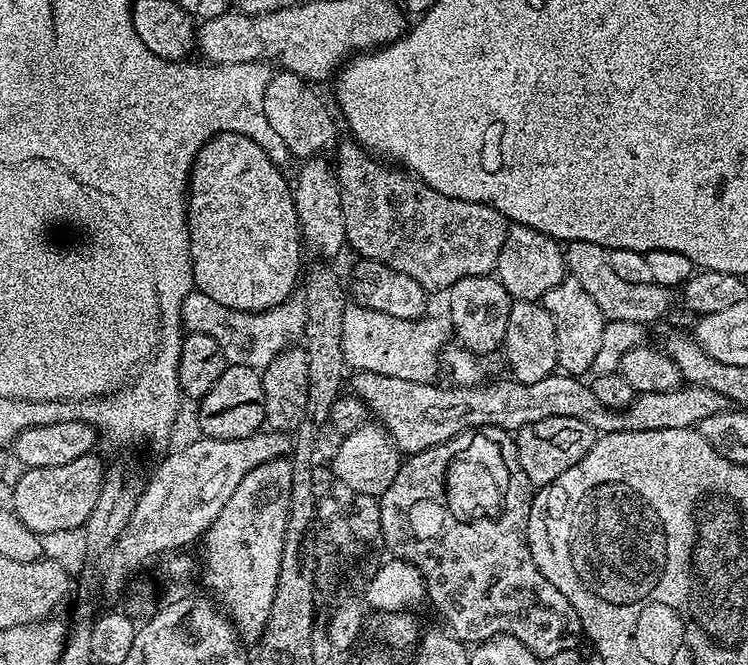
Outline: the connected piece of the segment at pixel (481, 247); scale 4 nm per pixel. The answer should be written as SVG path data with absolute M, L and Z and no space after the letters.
M355 142L347 143L348 144L341 143L339 145L338 151L335 153L337 156L336 161L334 160L334 167L336 177L340 180L342 210L346 218L346 244L349 249L353 248L353 250L357 252L355 254L357 257L365 260L373 260L374 262L382 262L402 274L410 274L410 278L414 278L414 282L418 282L418 286L422 286L425 292L429 294L435 294L435 292L440 291L440 293L443 293L445 290L452 288L454 282L458 282L462 278L474 278L475 276L487 276L495 273L498 254L502 250L502 242L506 242L506 234L510 227L510 222L505 216L498 210L491 208L488 204L466 202L465 200L459 200L453 196L438 194L438 190L434 190L429 184L423 184L418 176L411 175L407 171L392 170L396 172L388 172L389 165L387 163L381 162L377 157L369 154L365 149L361 148L359 144Z

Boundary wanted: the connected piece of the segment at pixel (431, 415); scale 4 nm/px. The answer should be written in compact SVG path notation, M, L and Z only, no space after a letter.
M560 370L533 384L523 384L517 380L505 378L505 380L496 380L493 384L481 382L472 387L449 386L450 388L439 388L439 383L436 382L431 384L406 382L406 378L390 378L390 374L373 372L356 372L353 377L351 391L368 407L369 413L375 417L380 427L388 432L395 447L404 454L415 454L437 448L439 444L453 440L469 430L500 428L503 432L515 434L534 422L543 422L545 418L578 418L578 422L586 422L586 426L590 426L597 434L609 436L615 432L696 428L706 418L712 417L713 414L722 414L730 408L730 402L725 396L718 394L718 390L710 390L710 386L690 383L685 383L674 390L642 392L633 398L627 408L611 408L598 402L598 394L594 394L591 383L585 382L581 377L567 375Z

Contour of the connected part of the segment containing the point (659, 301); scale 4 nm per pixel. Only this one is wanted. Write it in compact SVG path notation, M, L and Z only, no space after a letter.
M569 240L566 244L567 271L594 298L598 310L602 310L605 321L638 322L651 326L655 320L663 321L674 305L673 293L657 284L635 284L618 278L618 274L610 266L609 249L598 246L594 242Z

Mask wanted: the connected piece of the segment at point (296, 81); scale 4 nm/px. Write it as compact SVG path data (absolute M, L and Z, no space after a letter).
M276 70L268 77L268 85L264 88L264 105L266 118L270 118L270 127L276 131L278 138L286 142L289 157L303 162L311 160L313 156L327 153L327 148L335 149L336 124L324 105L324 100L315 92L313 85L298 74Z

